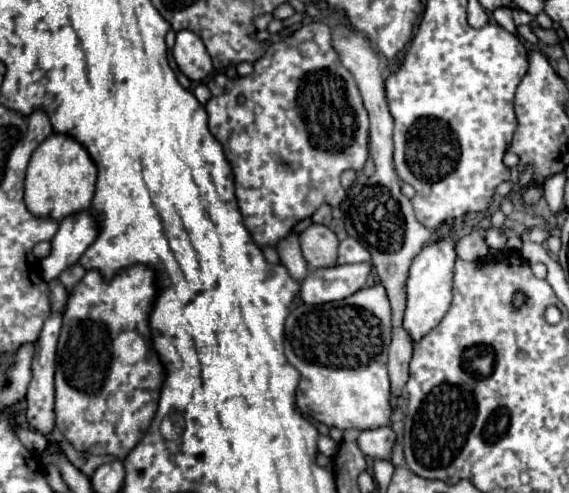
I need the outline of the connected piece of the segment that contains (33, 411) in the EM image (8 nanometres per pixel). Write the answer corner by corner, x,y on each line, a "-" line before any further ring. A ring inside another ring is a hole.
58,279
50,281
50,291
52,291
52,315
44,323
42,335
36,341
36,355
34,355
34,361
32,361
32,381
30,381
28,393
26,393
26,401
28,401
26,421
28,421
30,427
40,431
42,435
50,435
54,425
56,425
56,413
54,413
54,357
56,357
56,341
58,341
60,325
62,325
62,309
64,309
66,299
68,299
68,293

